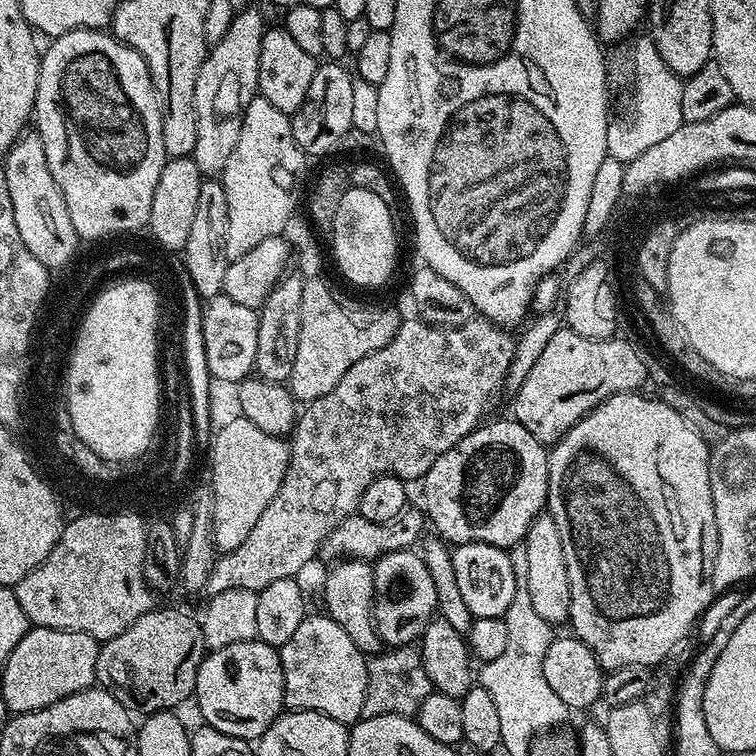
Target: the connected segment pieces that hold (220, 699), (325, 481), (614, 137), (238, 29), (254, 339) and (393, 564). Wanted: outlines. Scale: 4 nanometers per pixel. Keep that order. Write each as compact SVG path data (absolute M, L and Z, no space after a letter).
M258 639L211 649L198 666L195 700L207 727L249 742L259 740L285 711L279 651Z
M419 318L411 319L401 319L394 338L390 338L390 342L386 346L382 346L382 350L374 350L374 354L366 354L366 358L354 362L354 366L350 366L350 370L346 370L346 374L342 374L342 382L338 382L338 386L334 386L334 390L330 390L330 394L322 394L322 398L309 400L303 405L302 411L297 415L295 429L290 436L288 469L282 478L282 486L278 486L278 494L274 494L274 498L270 498L270 506L266 506L266 510L262 510L262 518L258 518L258 522L254 522L254 530L250 530L250 534L243 540L242 546L217 555L212 577L208 580L207 591L209 593L215 594L222 590L234 590L235 588L257 593L261 588L270 586L270 582L278 582L278 578L299 577L301 575L299 572L312 559L317 559L320 546L330 534L330 530L334 530L334 526L338 526L338 522L342 522L342 518L353 515L359 509L362 494L366 490L366 486L370 486L370 482L374 482L379 476L391 475L405 482L419 481L430 470L430 466L434 466L434 462L438 462L438 458L442 458L442 454L446 454L446 450L450 450L458 442L462 442L462 438L466 438L473 430L480 427L485 419L484 411L487 410L488 403L499 394L500 387L502 389L505 387L508 379L510 362L514 358L516 350L516 340L508 333L511 331L483 318L473 318L453 328L427 324L426 321Z
M651 35L644 37L636 44L632 52L632 80L636 83L636 117L629 128L609 127L607 155L612 156L626 166L638 154L646 154L650 146L674 134L678 126L684 123L682 118L682 90L684 89L681 77L675 76L666 62L662 62L662 54L654 46Z
M258 9L237 11L230 22L230 30L226 30L224 37L211 45L198 70L198 82L194 86L198 139L194 141L191 157L205 177L212 178L223 173L226 161L238 143L244 107L258 92L258 54L262 50L265 31L264 16Z
M213 296L203 305L202 336L205 339L206 364L211 378L224 378L239 384L253 371L258 346L257 309L241 306L234 298Z
M398 550L386 554L372 564L372 573L372 621L376 624L381 641L388 646L408 646L419 641L428 623L437 615L434 582L419 551Z

